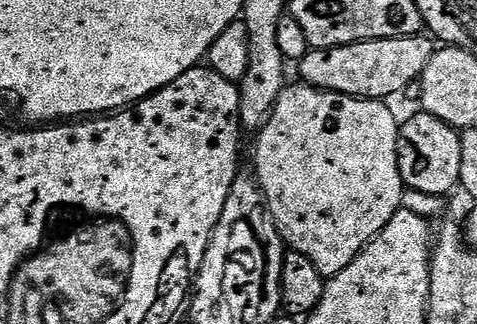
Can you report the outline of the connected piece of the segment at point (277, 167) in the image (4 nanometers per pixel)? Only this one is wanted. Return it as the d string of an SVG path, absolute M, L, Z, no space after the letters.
M305 83L297 84L287 84L283 88L266 119L266 124L257 130L258 142L254 145L254 170L252 173L258 184L262 186L262 193L266 196L266 208L270 210L270 218L274 221L283 242L293 252L312 259L312 263L316 263L316 271L320 271L323 277L329 279L340 271L344 271L344 267L348 267L348 263L352 263L352 259L356 259L356 255L361 249L390 222L392 215L396 215L396 211L402 208L404 186L398 166L400 121L399 118L394 118L394 113L386 106L389 104L385 100L370 101L367 97L349 97L339 93L329 93L327 89L313 89L312 86Z

